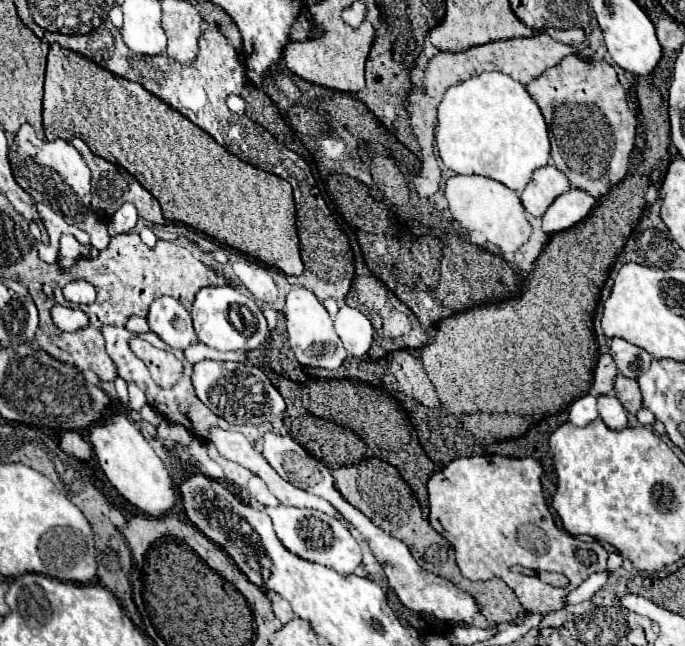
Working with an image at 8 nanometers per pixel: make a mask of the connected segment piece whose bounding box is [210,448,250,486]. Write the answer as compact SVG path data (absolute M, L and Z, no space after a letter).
M210 448L210 456L224 468L224 474L228 480L236 482L238 486L246 486L248 484L248 478L250 478L250 472L246 468L242 468L240 464L234 464L234 462L228 462L224 460L222 456L218 456L218 452L214 448Z

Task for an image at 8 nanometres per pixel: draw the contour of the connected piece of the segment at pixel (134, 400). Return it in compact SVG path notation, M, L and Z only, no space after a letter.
M128 384L128 392L130 392L130 406L134 410L140 410L146 404L146 394L136 384Z

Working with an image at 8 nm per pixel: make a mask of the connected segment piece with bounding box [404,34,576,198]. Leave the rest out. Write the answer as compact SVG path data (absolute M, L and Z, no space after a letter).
M540 34L540 36L532 36L532 38L510 38L510 40L492 40L488 44L480 44L480 46L472 46L464 52L436 52L430 62L426 64L424 70L424 88L412 86L408 96L404 98L404 106L408 112L408 124L412 134L416 136L420 148L422 148L422 160L420 160L420 170L412 176L412 182L416 186L416 192L422 198L430 198L434 192L438 192L440 188L440 168L436 164L436 156L432 152L434 146L434 124L436 124L436 108L446 92L446 88L460 84L472 76L478 76L482 72L504 72L508 76L512 76L514 80L520 80L522 84L528 84L532 78L536 78L538 74L542 74L546 68L556 66L566 54L576 52L572 46L560 44L556 40L552 40L548 34Z

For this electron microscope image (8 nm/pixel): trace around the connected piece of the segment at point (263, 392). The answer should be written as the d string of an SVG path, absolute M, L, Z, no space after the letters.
M202 360L194 364L192 384L196 396L218 416L234 424L262 424L270 422L274 416L284 414L286 404L280 392L272 386L270 378L250 362L218 362L218 360Z

